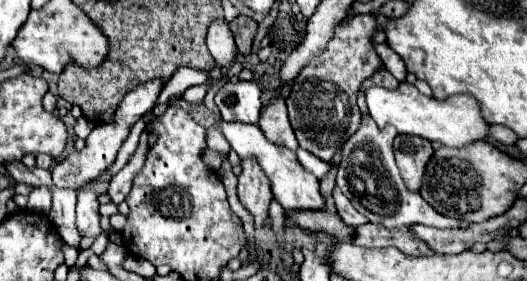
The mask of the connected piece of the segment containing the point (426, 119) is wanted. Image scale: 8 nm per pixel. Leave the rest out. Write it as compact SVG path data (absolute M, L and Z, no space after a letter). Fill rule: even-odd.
M402 81L394 91L388 91L384 87L370 87L366 91L366 103L370 109L370 117L380 129L392 125L398 133L420 135L428 141L440 141L446 147L468 145L468 141L484 139L488 133L488 123L480 117L480 107L476 105L476 99L468 95L452 95L438 101L434 97L422 95L414 85Z

